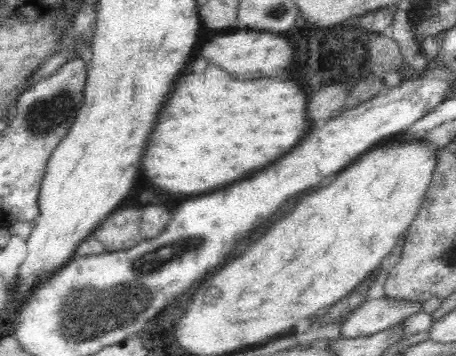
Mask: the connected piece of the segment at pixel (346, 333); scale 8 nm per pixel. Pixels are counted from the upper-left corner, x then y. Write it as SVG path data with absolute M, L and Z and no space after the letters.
M384 297L368 298L345 318L339 328L340 336L342 338L372 336L420 311L422 311L420 302Z

